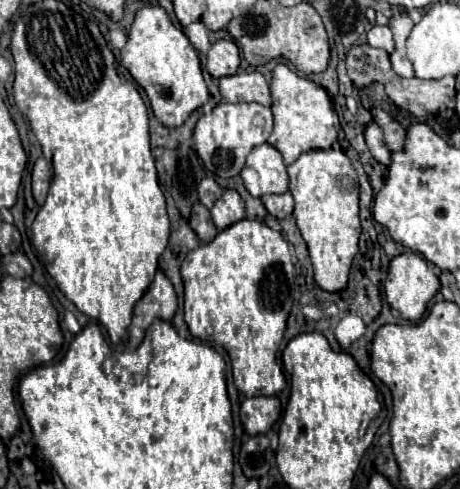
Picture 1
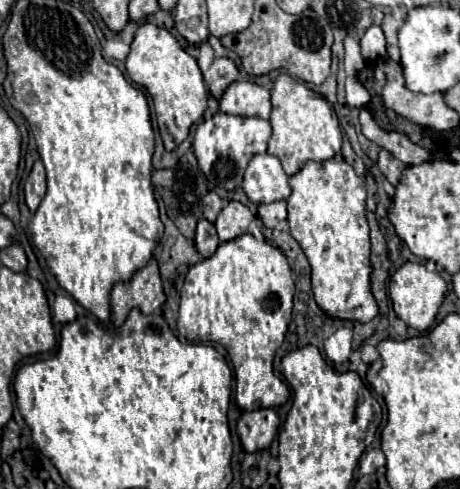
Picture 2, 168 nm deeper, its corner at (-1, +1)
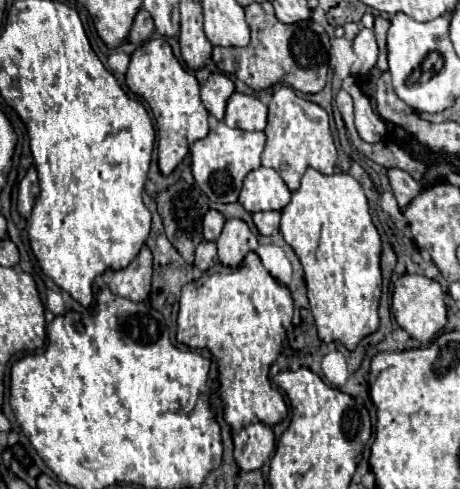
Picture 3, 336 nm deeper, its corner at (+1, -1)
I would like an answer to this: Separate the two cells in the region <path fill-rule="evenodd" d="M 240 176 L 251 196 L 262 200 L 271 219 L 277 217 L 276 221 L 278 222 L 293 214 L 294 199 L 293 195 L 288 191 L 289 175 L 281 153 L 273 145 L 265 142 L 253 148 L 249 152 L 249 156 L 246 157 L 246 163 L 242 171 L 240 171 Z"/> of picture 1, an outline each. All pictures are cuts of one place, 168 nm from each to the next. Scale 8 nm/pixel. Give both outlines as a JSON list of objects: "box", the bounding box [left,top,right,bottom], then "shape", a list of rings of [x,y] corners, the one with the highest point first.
[{"box":[240,142,289,197],"shape":[[[265,142],[251,150],[240,176],[253,197],[288,191],[289,175],[279,150]]]},{"box":[260,191,294,222],"shape":[[[290,191],[281,194],[263,195],[260,199],[269,212],[269,217],[271,217],[271,219],[272,217],[277,217],[277,222],[293,214],[294,199]]]}]

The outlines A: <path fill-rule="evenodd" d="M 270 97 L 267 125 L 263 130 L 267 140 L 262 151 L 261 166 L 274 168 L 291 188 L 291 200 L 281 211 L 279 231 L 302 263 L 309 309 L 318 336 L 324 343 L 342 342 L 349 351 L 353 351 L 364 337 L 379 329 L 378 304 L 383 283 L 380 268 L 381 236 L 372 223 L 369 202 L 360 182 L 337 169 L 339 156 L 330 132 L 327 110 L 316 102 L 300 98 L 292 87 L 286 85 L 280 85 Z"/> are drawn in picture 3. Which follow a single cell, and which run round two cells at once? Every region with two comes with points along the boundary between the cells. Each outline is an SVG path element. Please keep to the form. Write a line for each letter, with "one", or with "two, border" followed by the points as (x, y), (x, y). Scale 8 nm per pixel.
A: two, border (337, 169), (326, 174), (309, 166), (301, 176), (298, 186), (291, 191)

